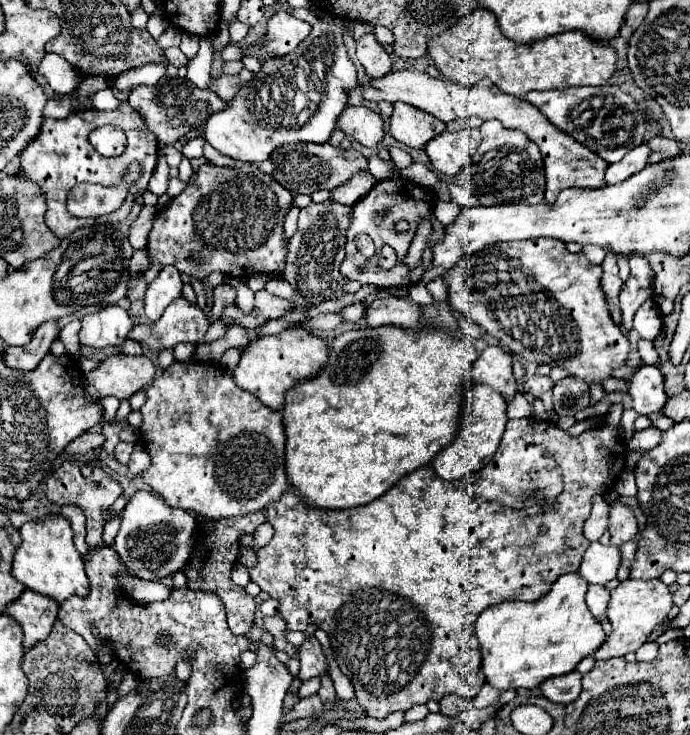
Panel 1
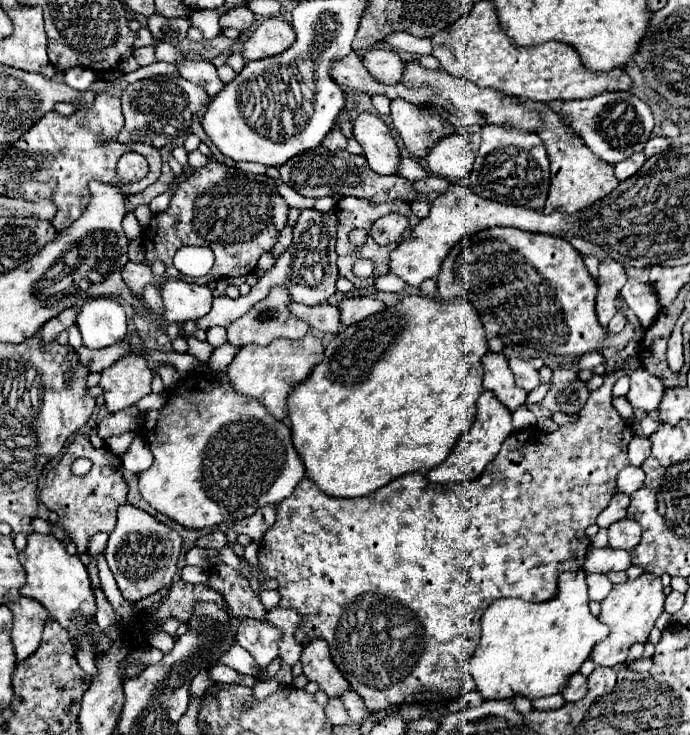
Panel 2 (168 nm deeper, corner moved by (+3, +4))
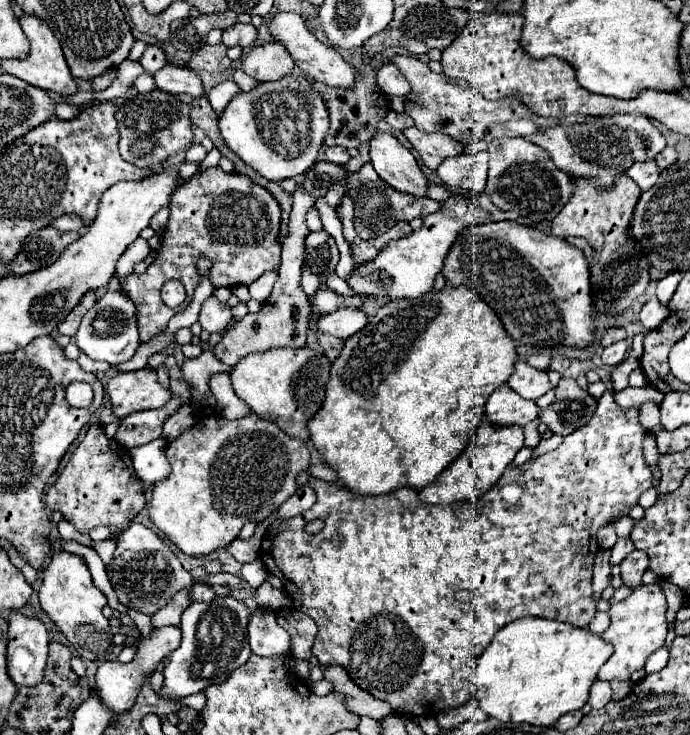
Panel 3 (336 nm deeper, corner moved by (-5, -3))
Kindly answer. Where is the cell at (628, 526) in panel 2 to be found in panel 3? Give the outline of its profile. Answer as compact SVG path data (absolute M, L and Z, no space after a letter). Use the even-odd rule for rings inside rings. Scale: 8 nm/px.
M634 549L622 563L620 563L620 575L624 585L636 589L642 585L642 575L648 569L648 555L642 555L642 551Z

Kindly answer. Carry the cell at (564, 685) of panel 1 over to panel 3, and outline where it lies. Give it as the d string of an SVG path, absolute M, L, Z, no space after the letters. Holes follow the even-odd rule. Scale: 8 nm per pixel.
M596 681L592 685L592 691L590 691L590 705L592 709L602 709L604 703L608 703L608 699L612 699L612 689L610 689L610 683L606 681Z

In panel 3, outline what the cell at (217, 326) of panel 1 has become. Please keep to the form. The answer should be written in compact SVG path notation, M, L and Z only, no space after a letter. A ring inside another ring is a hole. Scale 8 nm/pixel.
M172 397L172 401L168 401L166 407L162 407L160 411L142 411L140 415L128 415L128 419L124 419L120 429L116 431L114 439L128 449L150 443L162 435L164 421L178 407L180 407L180 399Z

